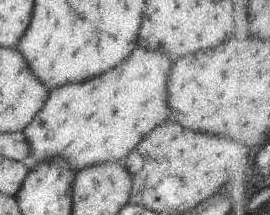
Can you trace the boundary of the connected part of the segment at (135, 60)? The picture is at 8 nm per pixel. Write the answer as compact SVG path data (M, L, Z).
M135 47L117 67L79 83L68 83L49 91L45 105L22 129L30 153L29 166L62 157L75 172L82 167L117 161L127 155L143 135L169 117L165 103L165 81L171 61L157 51Z

